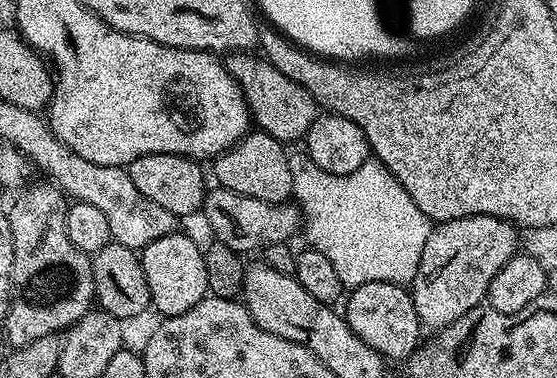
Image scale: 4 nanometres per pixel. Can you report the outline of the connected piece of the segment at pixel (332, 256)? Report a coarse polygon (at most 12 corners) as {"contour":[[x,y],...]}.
{"contour":[[291,156],[309,248],[342,286],[409,286],[432,222],[371,159]]}

